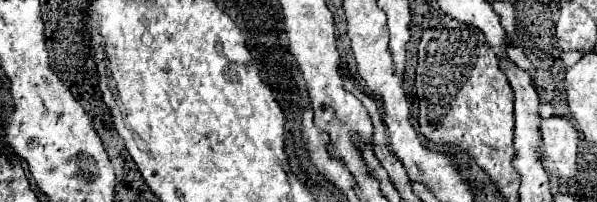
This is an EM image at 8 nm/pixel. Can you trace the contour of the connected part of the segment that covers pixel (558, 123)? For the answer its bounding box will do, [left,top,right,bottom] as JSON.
[541,117,579,180]

